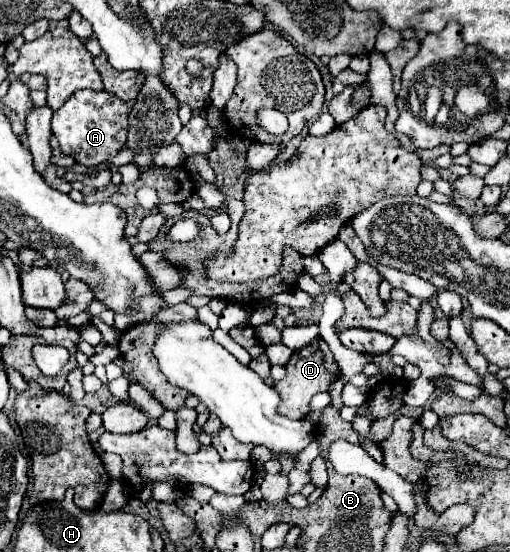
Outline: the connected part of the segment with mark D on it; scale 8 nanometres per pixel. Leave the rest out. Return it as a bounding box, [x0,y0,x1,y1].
[274,337,338,419]

